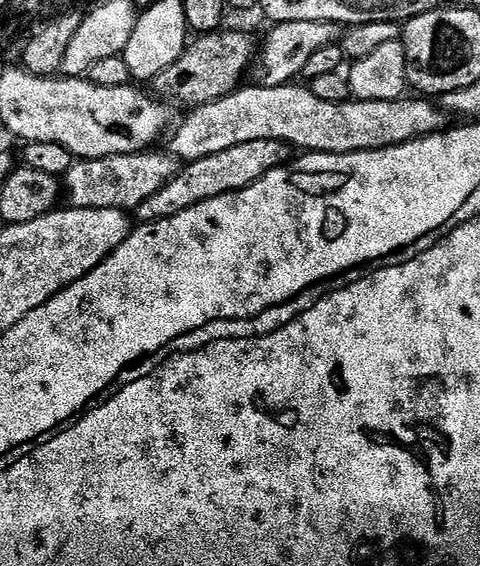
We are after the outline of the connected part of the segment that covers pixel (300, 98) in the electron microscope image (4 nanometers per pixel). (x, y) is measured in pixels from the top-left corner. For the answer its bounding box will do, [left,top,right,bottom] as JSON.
[170,85,445,161]

